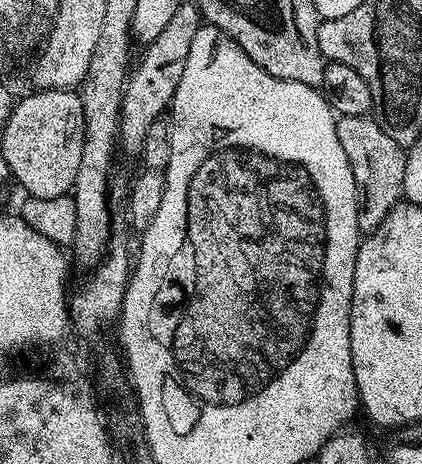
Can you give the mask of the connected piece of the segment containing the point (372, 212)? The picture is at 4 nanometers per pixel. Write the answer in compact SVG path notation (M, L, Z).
M349 115L339 117L335 122L337 139L341 139L341 148L345 150L345 159L349 159L349 167L353 171L355 187L359 191L359 210L357 211L357 227L360 234L370 235L381 227L385 215L400 204L405 183L404 146L399 145L385 131L381 131L379 122L374 116Z

